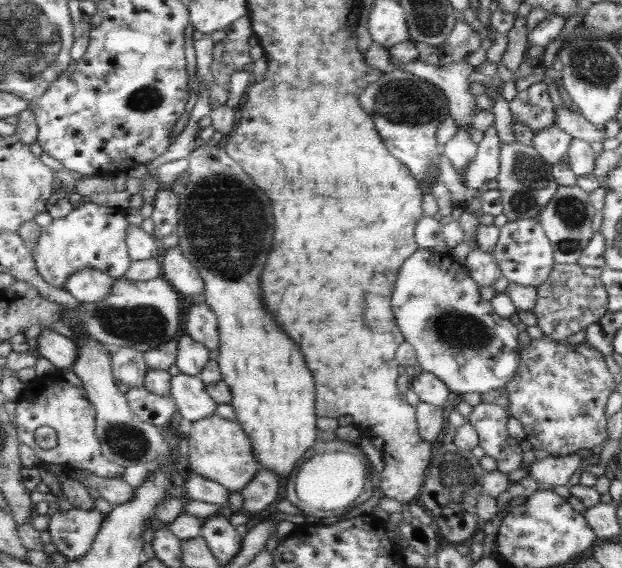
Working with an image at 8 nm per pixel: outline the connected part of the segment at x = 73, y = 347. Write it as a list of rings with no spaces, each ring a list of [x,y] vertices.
[[[48,328],[48,330],[44,330],[38,339],[40,356],[49,359],[59,370],[62,372],[67,368],[74,369],[76,366],[76,362],[80,360],[80,343],[78,343],[78,339],[70,338],[65,336],[64,334],[60,334],[54,329]]]

